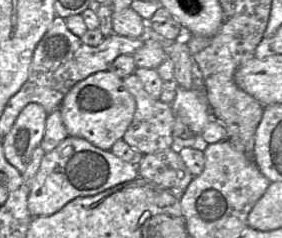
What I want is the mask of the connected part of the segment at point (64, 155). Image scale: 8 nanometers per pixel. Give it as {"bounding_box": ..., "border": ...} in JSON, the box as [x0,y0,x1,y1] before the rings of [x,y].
{"bounding_box":[27,135,138,218],"border":[[[68,135],[42,157],[39,169],[28,187],[27,208],[32,218],[49,216],[77,197],[96,195],[138,176],[137,165],[83,138]]]}

